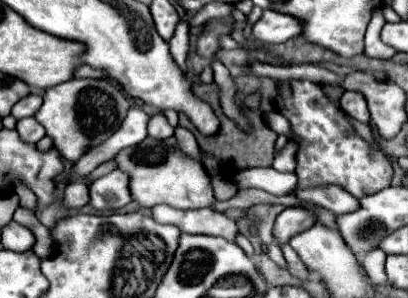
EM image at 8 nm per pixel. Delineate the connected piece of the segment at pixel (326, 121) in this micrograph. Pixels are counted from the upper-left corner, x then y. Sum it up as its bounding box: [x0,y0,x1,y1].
[276,80,392,200]

